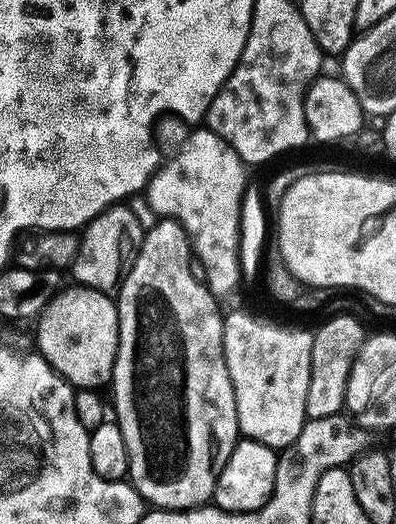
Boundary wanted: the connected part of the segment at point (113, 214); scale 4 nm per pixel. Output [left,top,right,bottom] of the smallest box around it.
[71,203,146,294]

